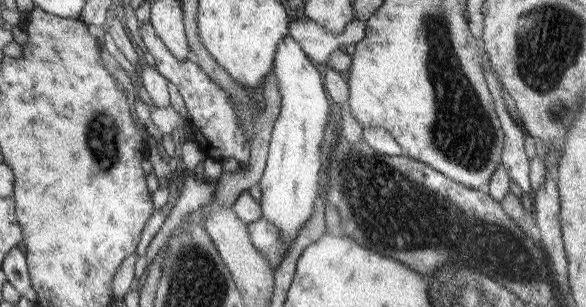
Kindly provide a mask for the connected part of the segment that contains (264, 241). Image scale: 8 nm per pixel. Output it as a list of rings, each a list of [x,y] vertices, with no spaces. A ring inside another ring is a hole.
[[[260,217],[257,221],[246,224],[246,228],[249,241],[261,253],[261,257],[269,263],[271,271],[274,271],[288,250],[280,245],[276,227]]]

